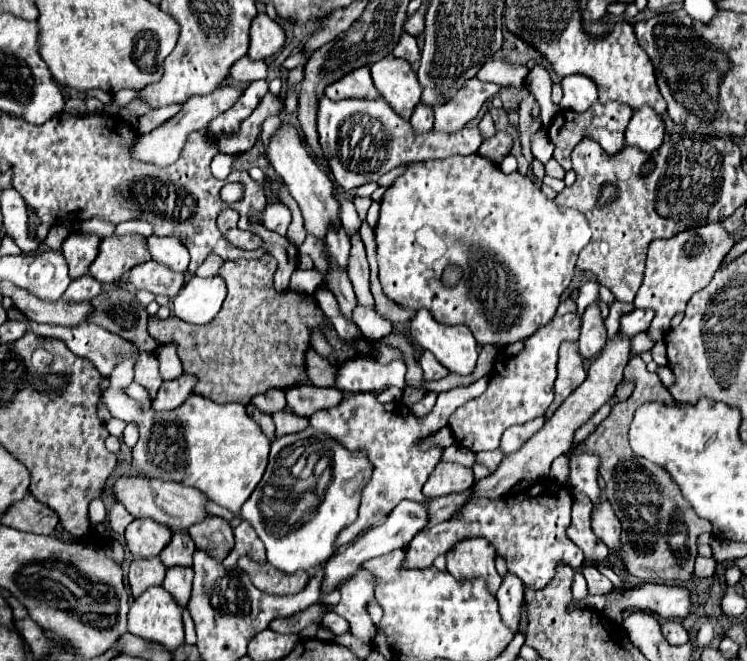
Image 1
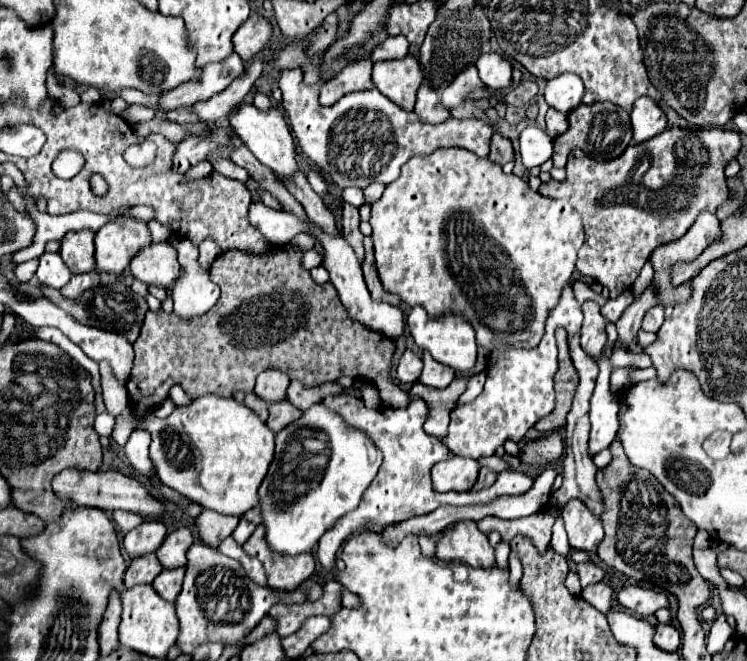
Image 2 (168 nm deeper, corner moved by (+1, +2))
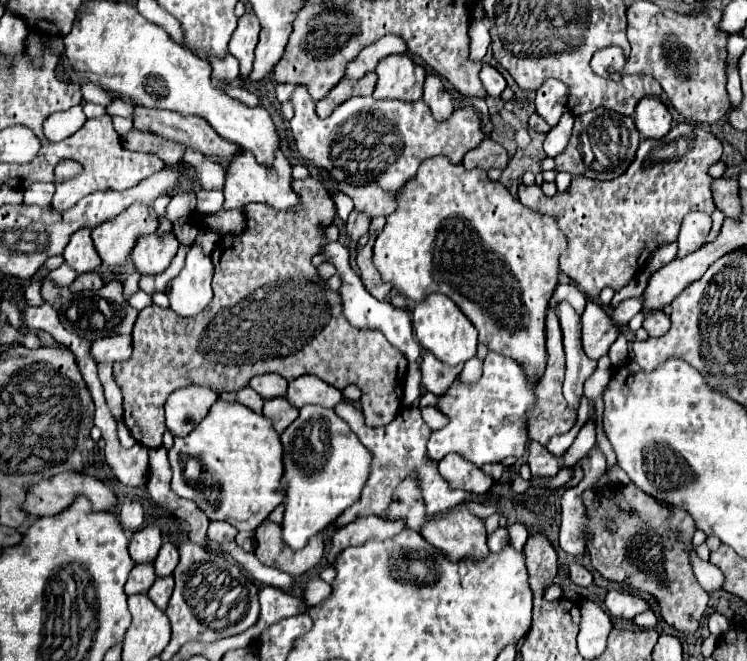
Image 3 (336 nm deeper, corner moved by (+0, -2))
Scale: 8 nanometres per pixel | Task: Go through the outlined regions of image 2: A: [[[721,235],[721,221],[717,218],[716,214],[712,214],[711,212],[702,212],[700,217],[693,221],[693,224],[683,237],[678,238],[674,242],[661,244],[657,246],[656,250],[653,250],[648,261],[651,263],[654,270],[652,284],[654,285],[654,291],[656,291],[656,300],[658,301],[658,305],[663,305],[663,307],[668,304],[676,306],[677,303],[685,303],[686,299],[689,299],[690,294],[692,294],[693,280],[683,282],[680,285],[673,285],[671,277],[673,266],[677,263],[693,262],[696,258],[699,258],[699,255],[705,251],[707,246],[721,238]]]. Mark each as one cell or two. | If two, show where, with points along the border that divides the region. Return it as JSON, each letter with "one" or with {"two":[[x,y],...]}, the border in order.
{"A":"one"}

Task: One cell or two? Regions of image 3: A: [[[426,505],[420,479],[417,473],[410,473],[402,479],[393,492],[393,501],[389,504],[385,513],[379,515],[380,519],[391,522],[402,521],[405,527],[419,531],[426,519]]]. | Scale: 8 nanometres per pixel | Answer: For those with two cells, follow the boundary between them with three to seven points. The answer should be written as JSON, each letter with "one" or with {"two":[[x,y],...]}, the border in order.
{"A":"one"}

